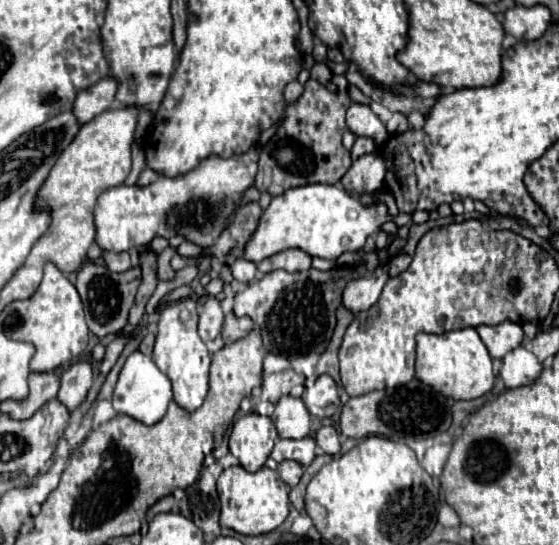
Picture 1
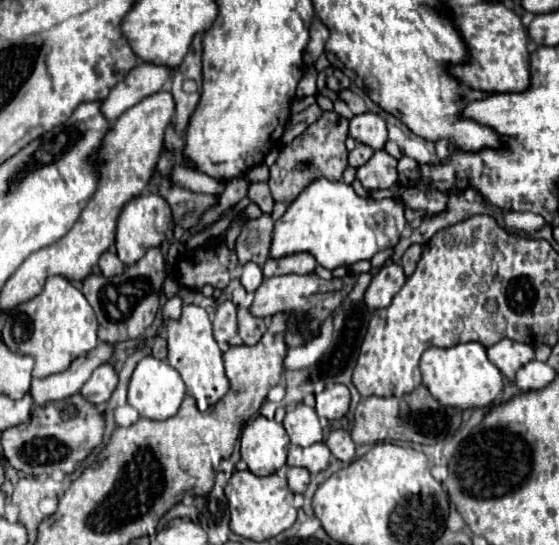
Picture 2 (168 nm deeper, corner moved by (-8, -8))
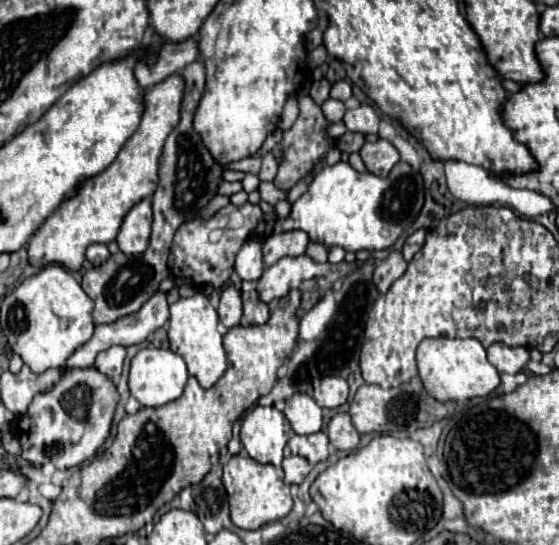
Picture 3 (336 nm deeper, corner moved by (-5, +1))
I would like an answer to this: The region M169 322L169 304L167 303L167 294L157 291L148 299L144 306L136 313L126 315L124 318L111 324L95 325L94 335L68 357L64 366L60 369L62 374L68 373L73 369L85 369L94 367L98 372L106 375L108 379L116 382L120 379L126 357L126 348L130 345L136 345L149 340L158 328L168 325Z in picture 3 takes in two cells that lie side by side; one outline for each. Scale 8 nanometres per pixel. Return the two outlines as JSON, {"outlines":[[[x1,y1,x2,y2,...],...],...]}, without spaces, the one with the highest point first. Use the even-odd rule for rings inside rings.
{"outlines":[[[157,291,152,295,151,299,148,299,144,306,136,313,126,315,124,318,118,319,118,321,111,324,95,325,94,335,91,339,84,343,84,346,79,347,68,357,68,360,64,362,64,366,60,369,62,374,68,373,73,369,85,369,93,367,96,356,101,351,107,351,110,347,115,345,124,346,124,348,130,345,136,345,149,340,149,336,153,335,158,328,162,328,168,325,169,322,169,304,167,303,167,294,162,291]],[[115,345,110,347,107,351,101,351,94,360,93,367,98,372,106,375,108,379,116,382,120,379,126,357,126,348,121,345]]]}

